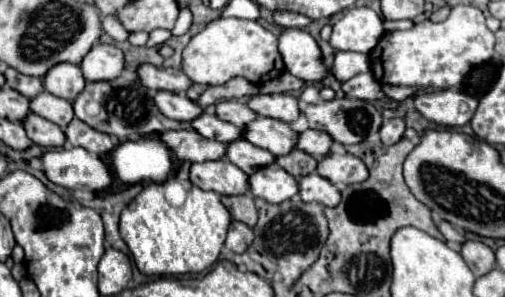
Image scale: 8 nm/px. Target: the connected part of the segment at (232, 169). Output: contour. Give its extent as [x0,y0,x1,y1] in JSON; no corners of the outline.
[189,160,247,194]

